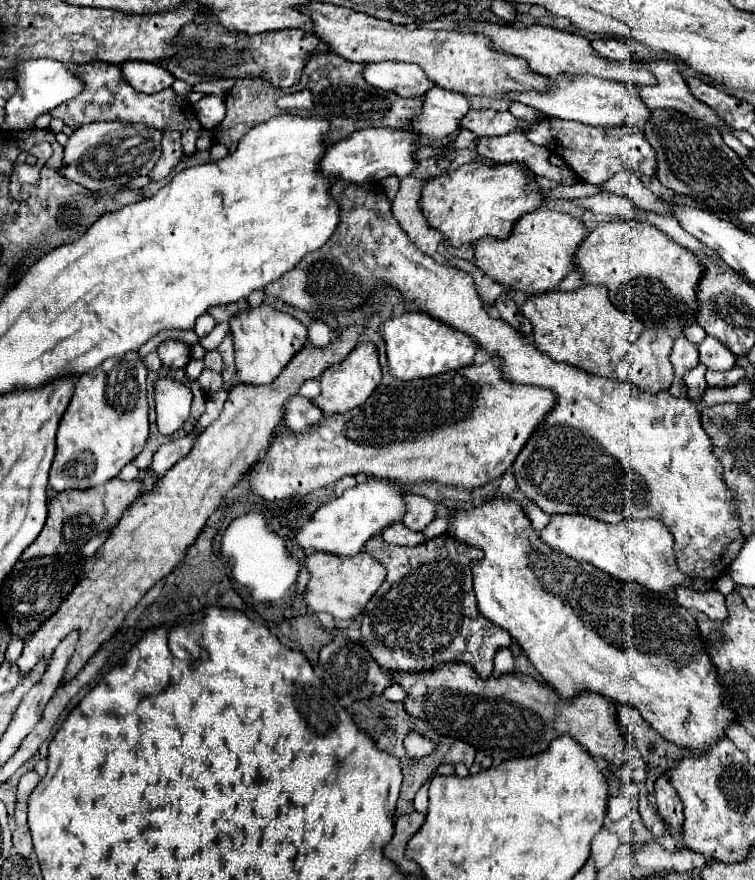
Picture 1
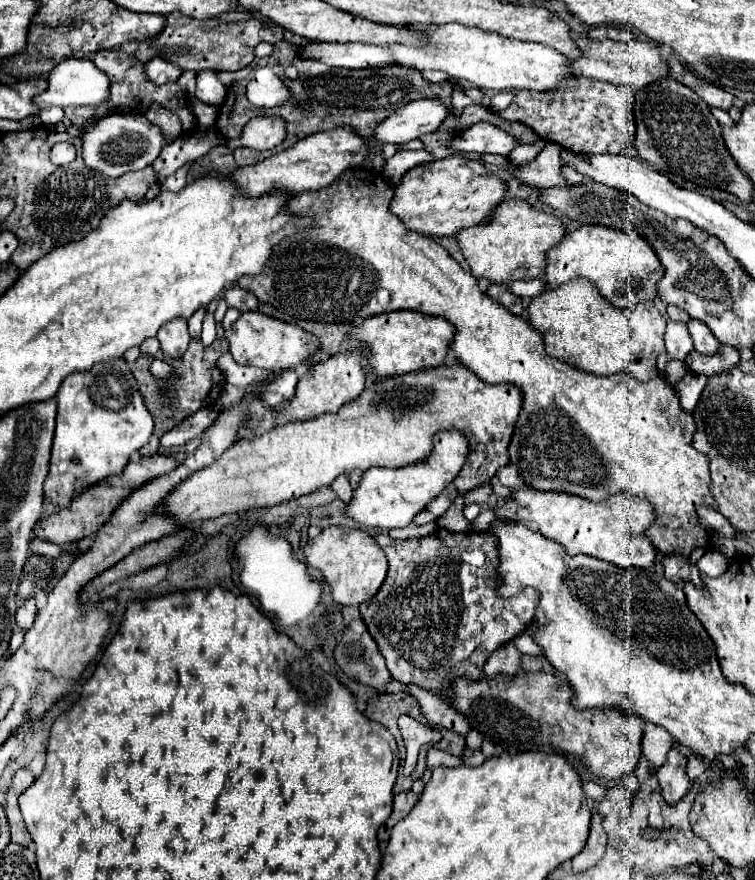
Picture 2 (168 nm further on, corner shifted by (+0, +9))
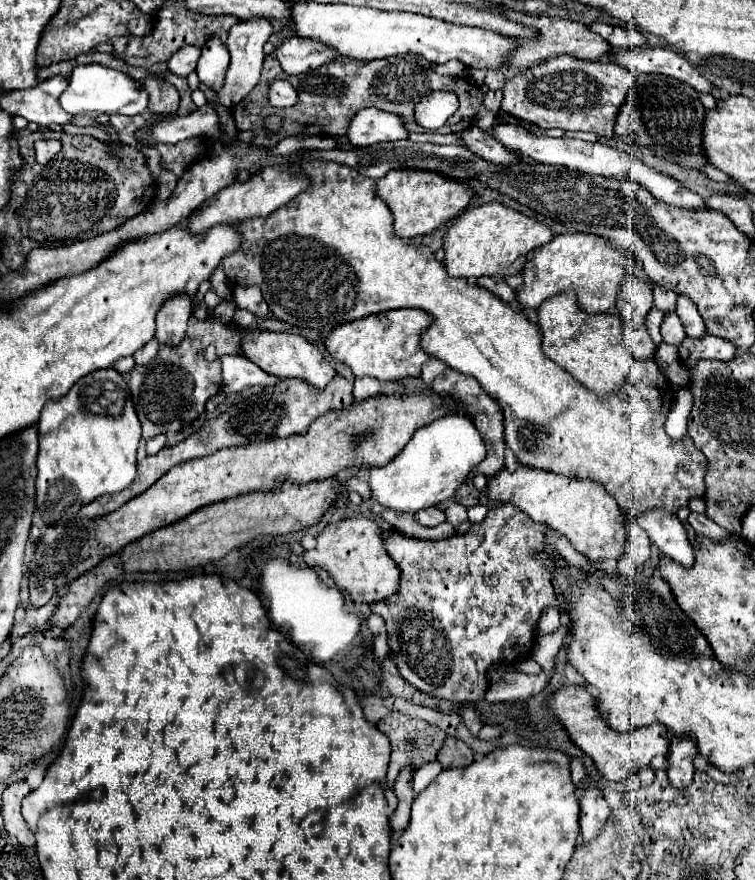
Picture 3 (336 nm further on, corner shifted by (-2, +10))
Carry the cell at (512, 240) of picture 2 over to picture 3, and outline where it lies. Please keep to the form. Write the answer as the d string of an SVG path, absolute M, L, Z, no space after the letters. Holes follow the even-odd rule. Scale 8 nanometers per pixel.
M498 201L468 207L460 217L452 221L444 235L444 265L450 277L478 279L482 275L506 277L522 273L526 253L552 239L552 233L540 221L526 217Z

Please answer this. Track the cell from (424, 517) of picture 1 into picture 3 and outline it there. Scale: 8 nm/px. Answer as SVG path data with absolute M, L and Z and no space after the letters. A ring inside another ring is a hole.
M428 507L428 509L422 509L416 513L416 521L420 521L422 525L428 525L428 527L436 527L446 521L446 515L436 507Z

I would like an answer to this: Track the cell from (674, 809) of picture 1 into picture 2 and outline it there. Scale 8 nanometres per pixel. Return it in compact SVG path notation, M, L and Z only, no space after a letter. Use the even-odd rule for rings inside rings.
M670 748L668 758L656 770L656 776L662 786L662 796L668 804L676 804L692 788L692 782L686 774L686 758L678 748Z

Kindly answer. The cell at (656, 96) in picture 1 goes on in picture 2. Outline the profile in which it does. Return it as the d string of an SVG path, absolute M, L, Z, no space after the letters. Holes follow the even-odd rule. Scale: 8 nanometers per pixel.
M576 40L576 44L580 46L580 50L584 52L582 58L572 62L572 70L578 76L588 76L588 78L596 78L596 80L604 80L616 86L632 86L634 90L644 90L644 86L650 86L652 82L658 82L660 78L670 78L668 74L668 62L664 58L660 58L660 50L656 42L630 42L630 44L622 44L622 42L614 42L614 40L602 40L602 42L594 42L594 40Z

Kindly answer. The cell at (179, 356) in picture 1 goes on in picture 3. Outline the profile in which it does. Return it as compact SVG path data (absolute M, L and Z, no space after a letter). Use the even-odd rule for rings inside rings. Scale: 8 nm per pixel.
M180 293L164 301L156 317L156 339L164 345L178 345L186 333L186 323L192 315L192 299Z

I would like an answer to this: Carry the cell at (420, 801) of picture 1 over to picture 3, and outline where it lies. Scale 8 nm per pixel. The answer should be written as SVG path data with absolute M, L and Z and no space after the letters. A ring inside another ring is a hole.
M432 761L432 763L422 765L422 767L416 771L416 775L414 775L414 791L416 791L416 793L424 791L424 789L428 787L428 783L430 783L440 771L442 771L442 767L440 767L438 761Z

